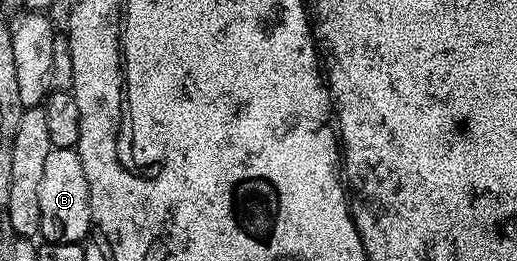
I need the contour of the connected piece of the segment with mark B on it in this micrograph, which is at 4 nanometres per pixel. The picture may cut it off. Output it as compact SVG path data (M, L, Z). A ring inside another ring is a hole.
M53 149L47 155L43 170L43 183L39 186L39 215L41 216L40 236L46 242L71 243L76 245L84 242L85 236L90 236L89 223L89 192L87 191L87 175L83 175L83 163L79 159L76 149Z

